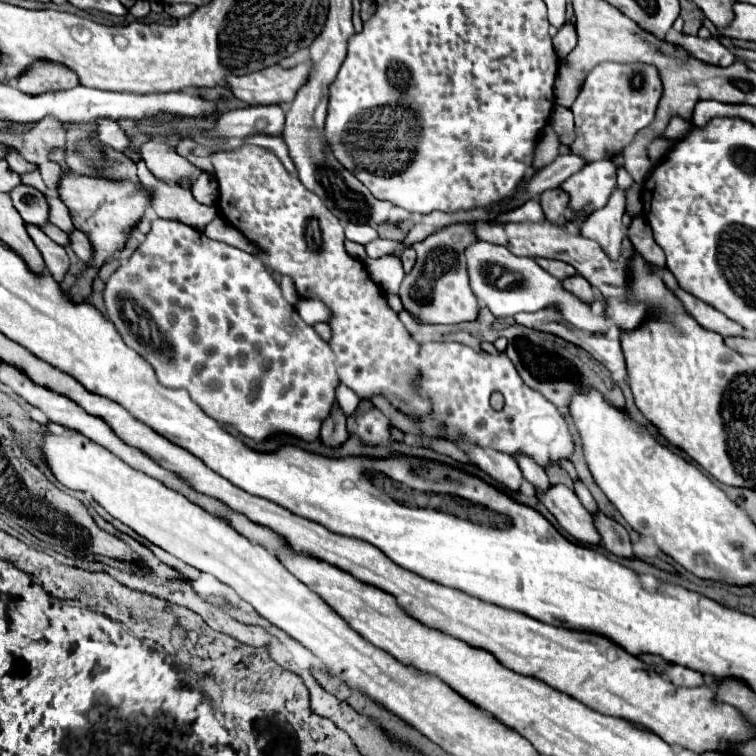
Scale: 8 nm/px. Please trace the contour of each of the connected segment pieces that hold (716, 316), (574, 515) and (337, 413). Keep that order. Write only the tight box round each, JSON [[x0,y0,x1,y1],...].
[[674,288,744,338],[536,484,600,546],[320,402,348,446]]

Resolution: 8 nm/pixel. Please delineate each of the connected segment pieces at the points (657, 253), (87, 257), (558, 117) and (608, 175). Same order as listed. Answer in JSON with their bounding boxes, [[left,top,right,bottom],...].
[[628,218,666,268],[70,230,94,264],[550,104,574,146],[562,160,616,208]]

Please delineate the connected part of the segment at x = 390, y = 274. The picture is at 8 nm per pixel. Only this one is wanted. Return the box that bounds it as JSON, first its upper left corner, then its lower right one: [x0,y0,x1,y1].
[366,254,404,294]

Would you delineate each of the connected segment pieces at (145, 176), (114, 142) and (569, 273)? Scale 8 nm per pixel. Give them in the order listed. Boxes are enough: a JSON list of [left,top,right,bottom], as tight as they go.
[[138,160,216,230],[96,118,130,152],[536,258,578,282]]

